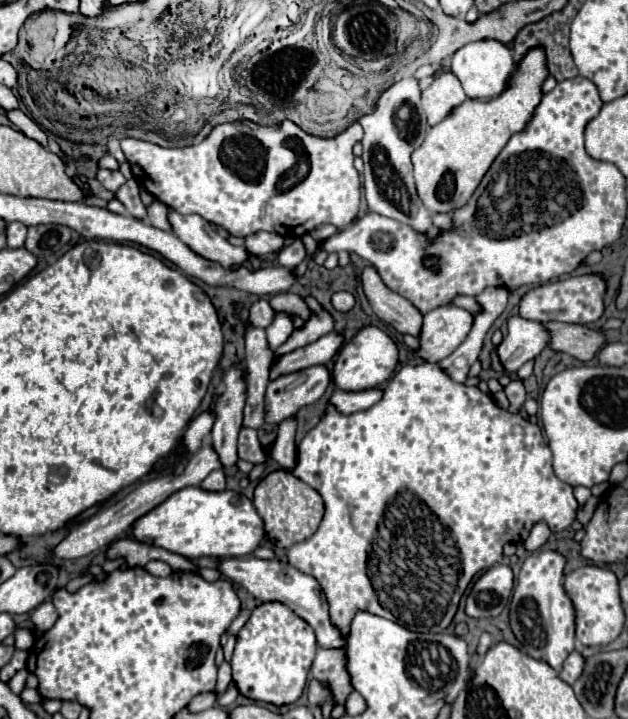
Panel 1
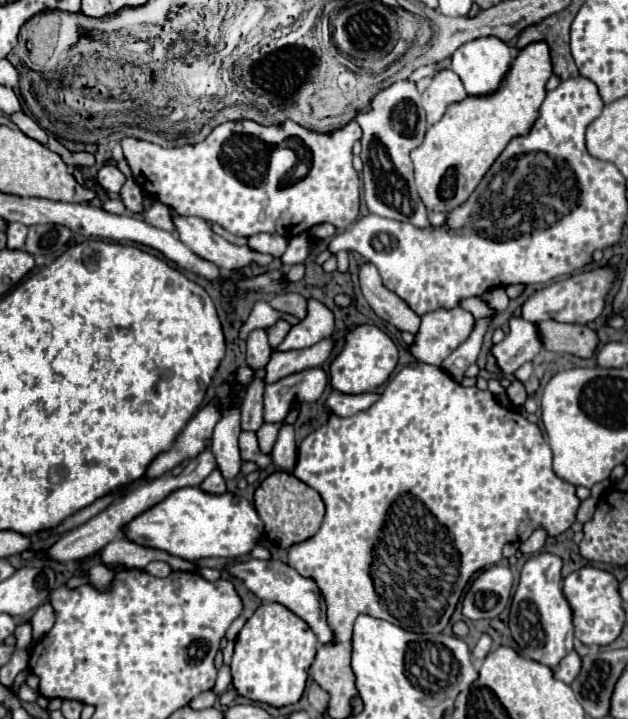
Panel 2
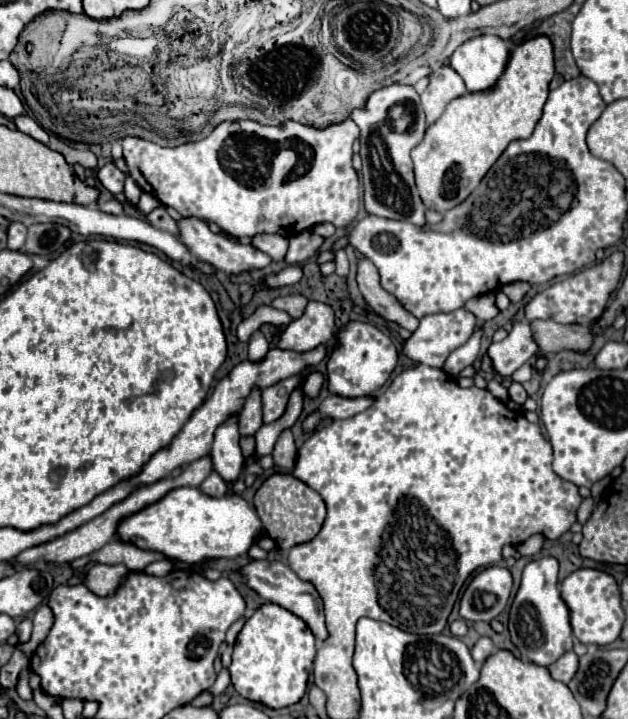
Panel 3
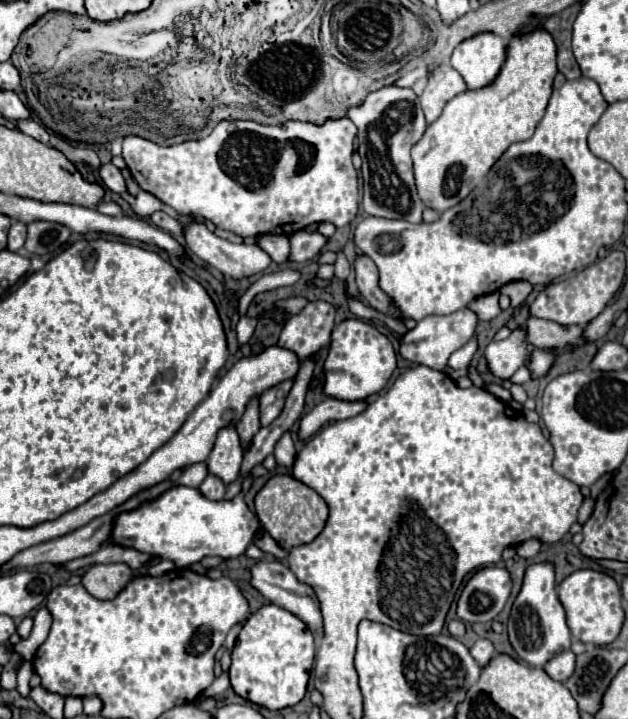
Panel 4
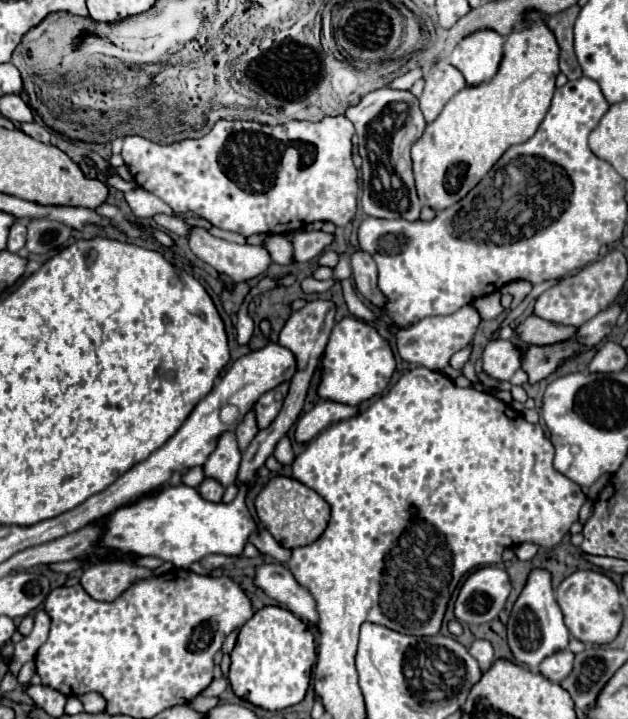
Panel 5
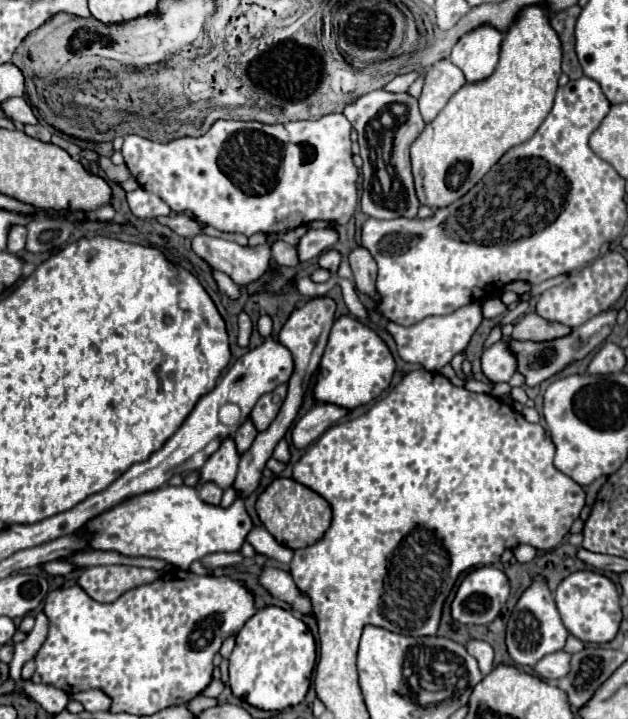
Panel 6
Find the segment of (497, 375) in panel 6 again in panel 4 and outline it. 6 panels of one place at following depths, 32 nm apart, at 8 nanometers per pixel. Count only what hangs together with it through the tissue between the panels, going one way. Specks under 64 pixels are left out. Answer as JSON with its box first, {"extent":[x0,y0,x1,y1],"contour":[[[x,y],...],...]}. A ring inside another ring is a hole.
{"extent":[484,328,532,380],"contour":[[[518,328],[510,334],[508,340],[492,340],[484,352],[486,356],[486,366],[488,370],[500,378],[500,380],[510,380],[512,374],[524,366],[532,352],[532,344],[524,340],[524,330]]]}

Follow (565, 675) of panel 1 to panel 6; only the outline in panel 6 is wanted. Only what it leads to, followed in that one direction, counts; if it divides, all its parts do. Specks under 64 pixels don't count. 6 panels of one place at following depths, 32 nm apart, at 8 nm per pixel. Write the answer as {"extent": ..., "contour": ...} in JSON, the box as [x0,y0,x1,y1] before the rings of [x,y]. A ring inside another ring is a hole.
{"extent":[534,652,570,680],"contour":[[[552,652],[548,656],[544,656],[536,666],[534,666],[534,674],[548,678],[548,680],[558,680],[560,676],[564,676],[568,672],[568,660],[570,654],[566,652]]]}

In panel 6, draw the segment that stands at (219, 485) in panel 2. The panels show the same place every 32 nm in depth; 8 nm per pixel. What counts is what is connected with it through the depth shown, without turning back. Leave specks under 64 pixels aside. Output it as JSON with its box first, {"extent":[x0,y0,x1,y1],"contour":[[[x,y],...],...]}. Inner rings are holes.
{"extent":[198,484,222,506],"contour":[[[204,484],[204,488],[200,488],[198,496],[200,496],[202,502],[218,506],[220,504],[220,498],[222,498],[222,490],[216,488],[216,484]]]}

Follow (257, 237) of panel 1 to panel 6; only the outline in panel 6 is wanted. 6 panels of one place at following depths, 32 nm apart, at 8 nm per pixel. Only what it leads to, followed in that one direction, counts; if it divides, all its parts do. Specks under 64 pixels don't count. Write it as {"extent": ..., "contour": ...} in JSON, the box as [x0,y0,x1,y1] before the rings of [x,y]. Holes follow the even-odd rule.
{"extent":[272,242,300,268],"contour":[[[276,242],[276,244],[272,246],[272,258],[274,258],[280,266],[288,266],[288,268],[294,268],[294,266],[300,264],[296,246],[290,246],[290,244],[286,244],[286,242]]]}

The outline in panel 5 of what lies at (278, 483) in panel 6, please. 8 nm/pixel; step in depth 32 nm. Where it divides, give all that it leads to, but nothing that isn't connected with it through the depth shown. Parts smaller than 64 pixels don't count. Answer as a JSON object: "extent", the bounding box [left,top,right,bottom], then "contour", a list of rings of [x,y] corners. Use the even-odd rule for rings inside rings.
{"extent":[256,476,330,550],"contour":[[[276,476],[266,484],[266,488],[256,498],[256,512],[262,526],[274,536],[274,540],[290,550],[308,546],[314,542],[314,538],[318,540],[330,520],[328,502],[308,486],[286,476]]]}

